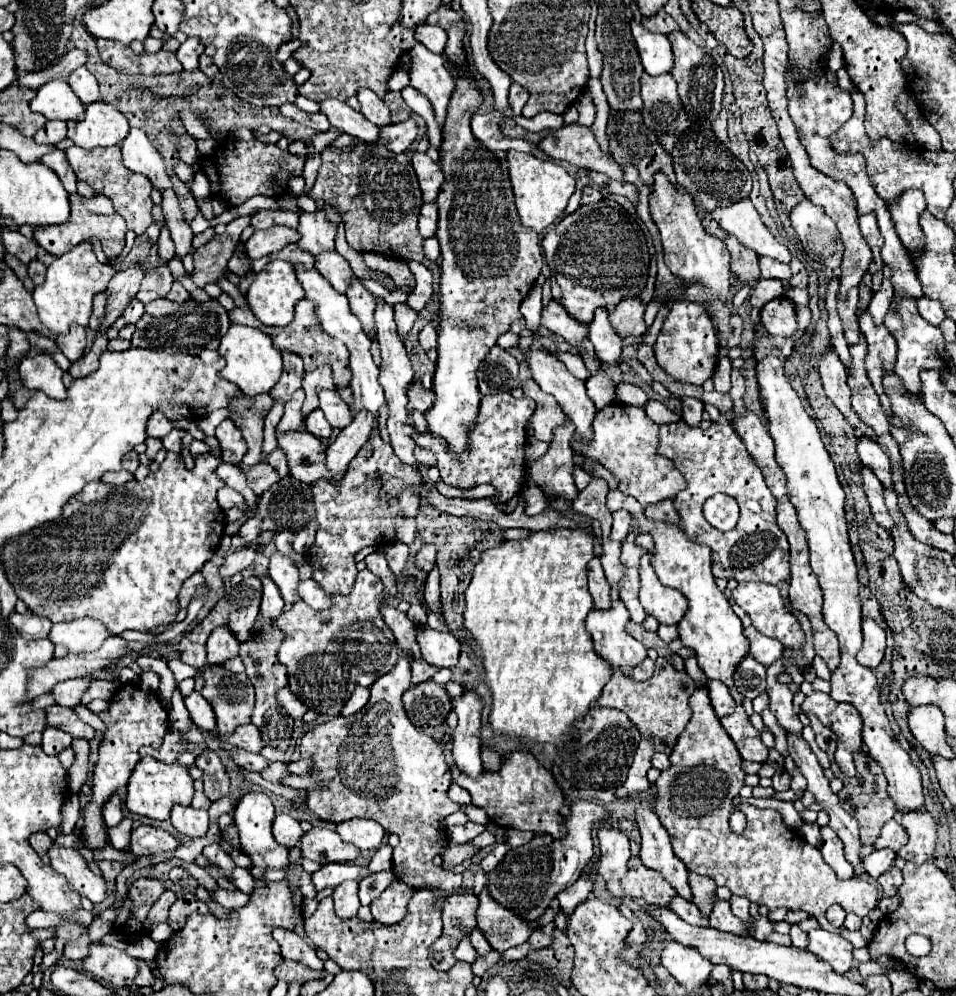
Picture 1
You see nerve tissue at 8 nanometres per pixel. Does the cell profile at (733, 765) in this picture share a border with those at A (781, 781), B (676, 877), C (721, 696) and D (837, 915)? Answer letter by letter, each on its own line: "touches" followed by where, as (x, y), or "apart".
A: apart
B: touches (670, 842)
C: touches (711, 705)
D: touches (838, 905)

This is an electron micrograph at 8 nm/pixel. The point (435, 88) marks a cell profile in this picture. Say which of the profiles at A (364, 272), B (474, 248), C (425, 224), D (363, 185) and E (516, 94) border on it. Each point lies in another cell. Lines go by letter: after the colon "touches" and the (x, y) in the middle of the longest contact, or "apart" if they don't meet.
A: apart
B: touches (449, 100)
C: apart
D: apart
E: apart

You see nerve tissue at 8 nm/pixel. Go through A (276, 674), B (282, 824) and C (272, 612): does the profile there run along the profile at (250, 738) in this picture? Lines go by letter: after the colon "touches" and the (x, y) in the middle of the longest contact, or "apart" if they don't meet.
A: touches (260, 732)
B: apart
C: apart

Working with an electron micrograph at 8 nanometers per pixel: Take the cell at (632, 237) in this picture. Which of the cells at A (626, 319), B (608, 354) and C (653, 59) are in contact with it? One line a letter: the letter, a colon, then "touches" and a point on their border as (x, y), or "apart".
A: touches (622, 298)
B: touches (594, 312)
C: apart

